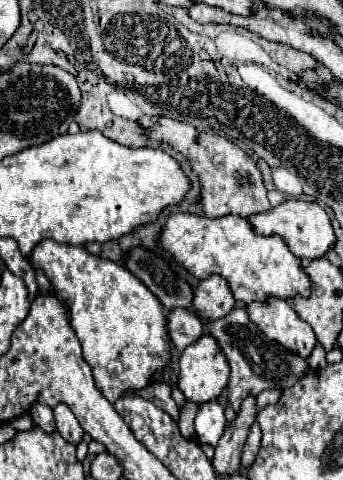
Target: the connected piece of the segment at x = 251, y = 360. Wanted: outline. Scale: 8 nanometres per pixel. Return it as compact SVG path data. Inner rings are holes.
M243 308L231 310L225 318L221 320L209 320L205 322L207 334L211 334L225 358L229 360L231 366L231 376L229 376L229 404L235 412L239 412L241 400L247 394L259 394L267 388L291 388L305 372L307 372L307 362L305 358L287 352L283 346L277 342L271 342L247 316Z

